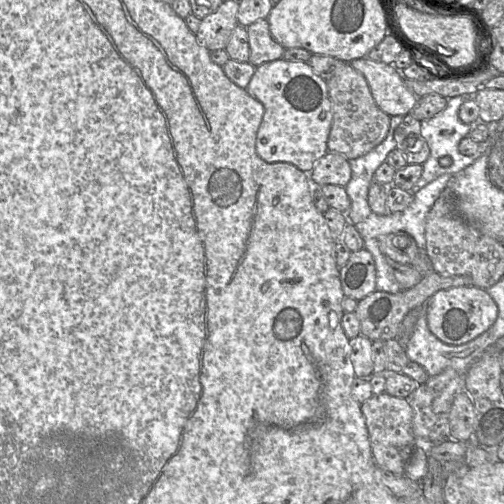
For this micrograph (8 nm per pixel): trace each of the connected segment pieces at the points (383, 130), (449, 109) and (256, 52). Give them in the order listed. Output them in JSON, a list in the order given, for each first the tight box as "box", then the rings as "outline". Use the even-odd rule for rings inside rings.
[{"box":[327,63,390,160],"outline":[[[345,63],[327,80],[332,101],[333,122],[327,142],[330,152],[337,152],[348,160],[358,158],[379,145],[387,136],[390,126],[388,114],[376,104],[363,74]]]},{"box":[411,95,488,194],"outline":[[[460,95],[452,98],[447,98],[448,102],[443,111],[441,111],[439,114],[430,119],[421,121],[421,134],[430,148],[430,155],[428,159],[422,164],[423,173],[419,178],[418,182],[414,185],[413,189],[411,190],[413,194],[416,194],[427,184],[431,183],[432,181],[434,181],[443,174],[454,175],[459,171],[465,169],[469,165],[473,164],[479,157],[481,157],[488,148],[488,139],[487,139],[483,142],[478,142],[479,143],[478,151],[471,156],[463,155],[459,151],[458,146],[460,141],[469,135],[471,128],[473,127],[473,125],[463,123],[460,120],[458,114],[460,106],[467,99],[467,97],[473,96]],[[443,156],[450,156],[452,158],[452,164],[450,166],[442,167],[440,165],[439,159]]]},{"box":[247,19,285,67],"outline":[[[267,19],[258,20],[247,26],[247,32],[251,64],[257,67],[283,57],[285,48],[272,37]]]}]

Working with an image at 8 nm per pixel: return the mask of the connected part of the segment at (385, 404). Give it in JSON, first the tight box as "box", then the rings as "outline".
{"box":[361,392,418,476],"outline":[[[383,392],[363,402],[361,411],[365,417],[371,443],[372,456],[379,468],[405,476],[408,461],[418,440],[413,432],[413,409],[407,398],[399,398]]]}

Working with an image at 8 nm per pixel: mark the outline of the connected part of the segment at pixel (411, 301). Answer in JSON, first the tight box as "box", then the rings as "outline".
{"box":[354,271,472,341],"outline":[[[433,271],[428,275],[424,275],[421,282],[416,286],[408,290],[402,290],[400,293],[390,294],[383,291],[375,291],[358,301],[354,312],[360,322],[361,335],[371,341],[396,339],[405,316],[412,309],[425,307],[428,300],[440,290],[461,286],[472,286],[471,278],[468,276],[441,275]]]}

